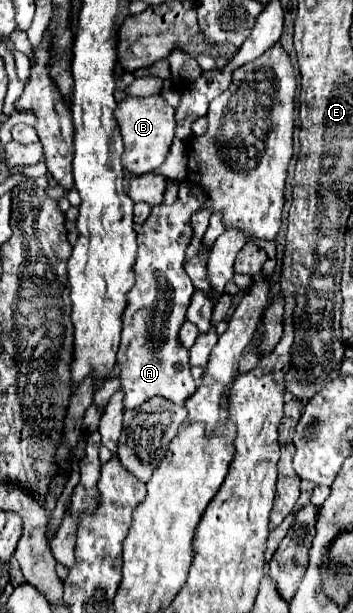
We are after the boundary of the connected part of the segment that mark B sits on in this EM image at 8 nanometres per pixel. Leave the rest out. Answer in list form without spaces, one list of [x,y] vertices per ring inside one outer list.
[[[127,96],[123,102],[119,102],[115,120],[121,128],[125,152],[123,152],[123,166],[131,174],[147,174],[155,168],[159,168],[169,152],[171,140],[175,136],[175,110],[163,96],[147,96],[147,98],[135,98]]]

